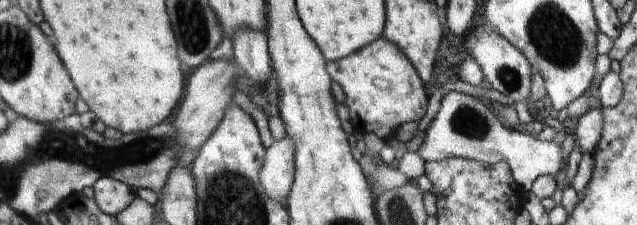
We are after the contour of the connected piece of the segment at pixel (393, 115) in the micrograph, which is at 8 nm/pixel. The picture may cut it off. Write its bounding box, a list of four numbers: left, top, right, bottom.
[329,38,428,141]

